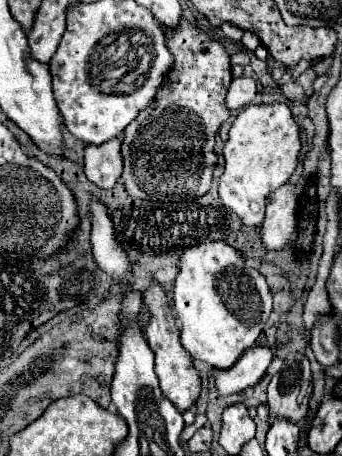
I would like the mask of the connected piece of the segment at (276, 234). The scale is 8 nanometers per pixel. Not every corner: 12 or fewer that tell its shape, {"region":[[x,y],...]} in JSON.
{"region":[[292,182],[266,204],[262,242],[268,250],[290,242],[300,194]]}

